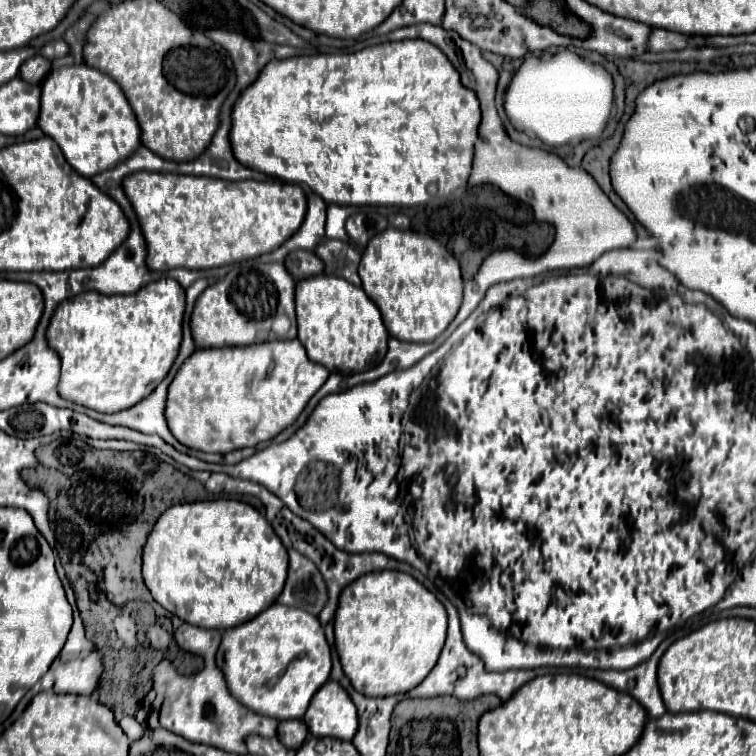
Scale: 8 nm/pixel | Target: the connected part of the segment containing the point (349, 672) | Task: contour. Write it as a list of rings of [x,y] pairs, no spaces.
[[[369,572],[359,576],[339,594],[339,606],[335,610],[335,648],[343,666],[345,676],[351,680],[353,688],[365,696],[387,696],[403,694],[413,690],[431,672],[443,648],[443,638],[447,636],[447,612],[443,604],[431,594],[421,582],[405,572]]]

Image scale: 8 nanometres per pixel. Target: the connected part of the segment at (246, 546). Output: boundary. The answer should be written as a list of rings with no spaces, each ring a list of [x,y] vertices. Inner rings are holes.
[[[219,498],[219,500],[205,500],[205,502],[189,502],[189,504],[175,504],[171,508],[167,508],[153,532],[147,538],[147,544],[143,546],[143,580],[153,596],[155,602],[159,602],[165,610],[169,610],[173,616],[181,618],[183,622],[189,622],[193,626],[201,626],[201,628],[215,628],[215,630],[227,630],[233,628],[237,624],[243,624],[251,618],[255,618],[259,612],[263,612],[265,608],[269,608],[269,604],[275,602],[275,594],[279,594],[279,590],[283,588],[283,578],[287,578],[287,550],[285,546],[279,542],[279,536],[275,536],[275,532],[271,530],[269,522],[249,504],[239,502],[239,500],[229,500],[229,498]]]

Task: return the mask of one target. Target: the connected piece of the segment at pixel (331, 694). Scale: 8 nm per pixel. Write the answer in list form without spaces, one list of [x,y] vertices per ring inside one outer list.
[[[325,682],[311,698],[307,712],[303,714],[307,730],[315,736],[331,736],[339,740],[351,740],[355,734],[355,704],[339,682]]]

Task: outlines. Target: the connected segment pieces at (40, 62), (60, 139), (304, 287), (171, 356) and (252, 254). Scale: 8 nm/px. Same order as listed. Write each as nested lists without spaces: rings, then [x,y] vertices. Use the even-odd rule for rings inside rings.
[[[33,56],[27,62],[23,62],[23,66],[19,68],[19,76],[27,82],[27,84],[41,84],[43,78],[49,74],[51,70],[51,62],[43,56]]]
[[[61,66],[41,84],[41,112],[37,126],[51,136],[71,168],[85,178],[113,168],[141,144],[139,124],[121,88],[107,74],[87,66]]]
[[[317,274],[313,278],[297,280],[295,284],[295,312],[299,326],[299,342],[305,346],[307,356],[337,374],[357,374],[369,370],[383,360],[387,352],[387,328],[381,320],[379,308],[371,298],[351,282]]]
[[[173,278],[149,282],[135,294],[105,296],[93,290],[63,300],[49,322],[47,344],[61,358],[61,378],[57,392],[61,398],[97,412],[119,412],[143,400],[167,376],[181,344],[181,322],[185,312],[185,292]]]
[[[135,172],[123,178],[123,190],[141,224],[141,232],[147,244],[147,266],[153,272],[171,268],[205,270],[257,258],[291,238],[291,234],[295,234],[295,230],[299,230],[303,224],[307,212],[305,192],[295,184],[283,184],[279,180],[227,182],[207,176]]]

